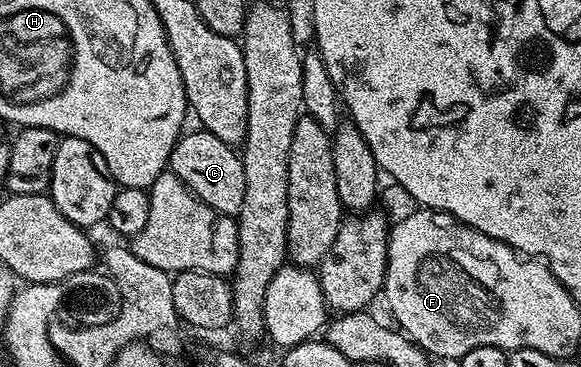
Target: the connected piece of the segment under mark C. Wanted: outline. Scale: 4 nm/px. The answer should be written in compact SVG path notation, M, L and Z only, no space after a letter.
M194 130L179 136L169 169L198 199L205 201L205 205L223 215L238 216L245 197L245 169L240 152L232 144L221 141L221 137L213 137L213 133Z

